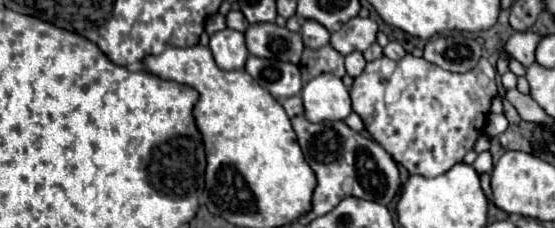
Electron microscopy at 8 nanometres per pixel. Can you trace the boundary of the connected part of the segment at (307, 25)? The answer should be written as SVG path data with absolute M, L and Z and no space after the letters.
M305 20L303 26L301 26L301 38L305 42L307 48L321 48L329 42L329 32L319 24L319 22L313 22L313 20Z

